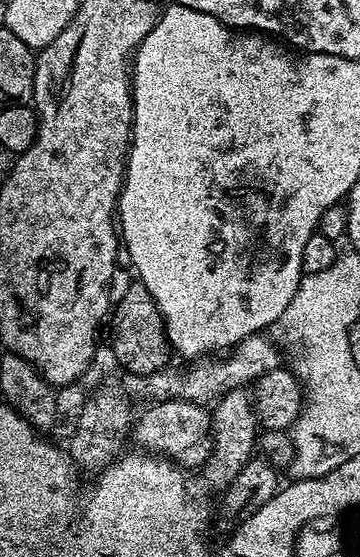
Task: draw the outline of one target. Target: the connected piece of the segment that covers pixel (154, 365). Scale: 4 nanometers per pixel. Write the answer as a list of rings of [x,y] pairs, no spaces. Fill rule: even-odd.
[[[134,280],[133,284],[124,291],[118,303],[116,300],[111,311],[110,325],[109,344],[115,351],[120,368],[126,374],[154,375],[168,366],[171,348],[165,336],[165,323],[162,321],[157,303],[150,297],[140,280]]]

